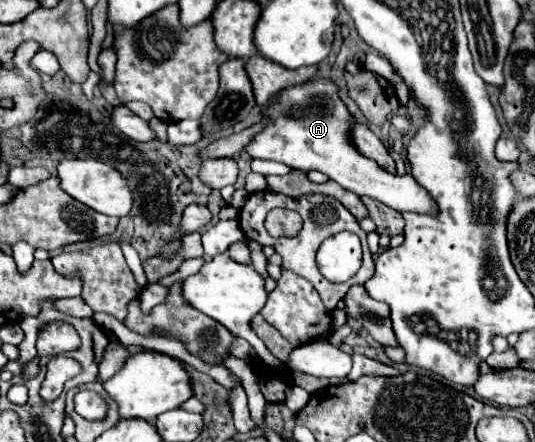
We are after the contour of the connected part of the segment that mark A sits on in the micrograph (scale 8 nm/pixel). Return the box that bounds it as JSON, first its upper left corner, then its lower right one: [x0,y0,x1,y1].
[246,79,438,215]

